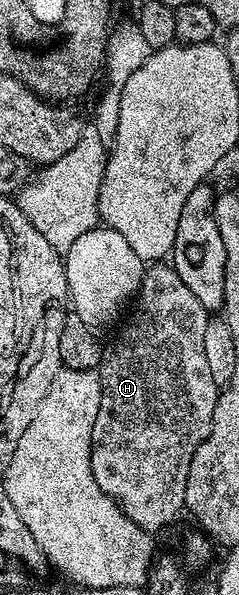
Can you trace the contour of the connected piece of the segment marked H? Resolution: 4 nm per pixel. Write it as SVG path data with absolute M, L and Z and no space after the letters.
M152 265L134 299L132 316L120 336L107 348L100 373L100 408L92 430L90 465L94 481L144 531L155 533L168 527L180 511L185 510L184 498L194 453L212 428L218 388L206 362L206 325L210 312L190 293L186 281L170 265Z

